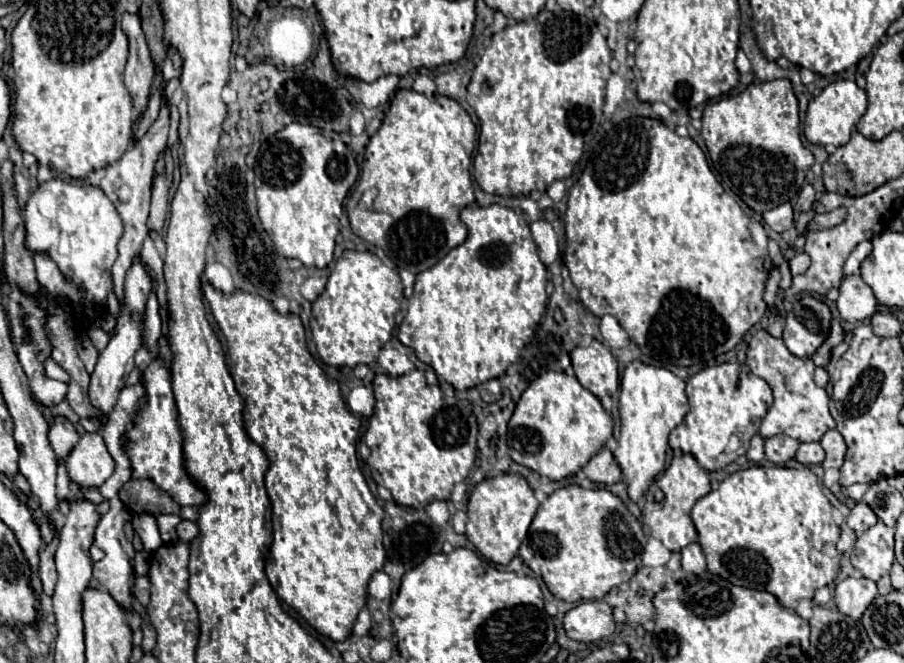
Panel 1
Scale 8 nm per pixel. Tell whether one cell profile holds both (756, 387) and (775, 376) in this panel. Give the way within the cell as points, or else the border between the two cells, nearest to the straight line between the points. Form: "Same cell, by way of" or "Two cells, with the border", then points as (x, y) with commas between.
Two cells, with the border (745, 362), (747, 367), (757, 377), (764, 379), (767, 385), (771, 387), (774, 403), (767, 413)

